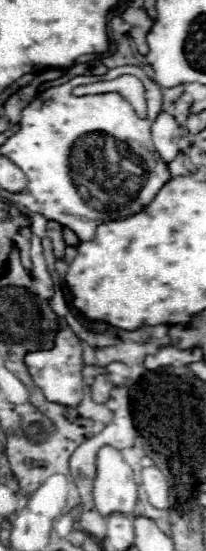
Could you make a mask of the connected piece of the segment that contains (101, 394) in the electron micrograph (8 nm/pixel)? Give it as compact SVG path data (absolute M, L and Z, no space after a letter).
M104 374L104 376L98 376L96 380L94 380L94 384L90 386L90 390L92 390L92 400L94 402L106 402L108 400L108 396L110 396L110 390L114 388L114 384L110 382L110 378Z

